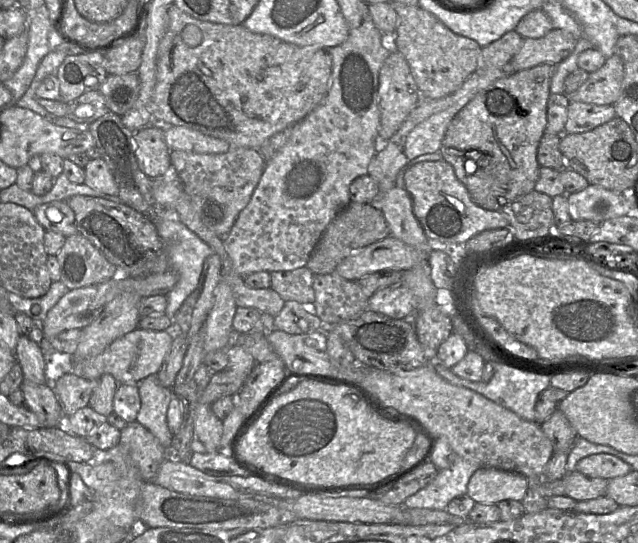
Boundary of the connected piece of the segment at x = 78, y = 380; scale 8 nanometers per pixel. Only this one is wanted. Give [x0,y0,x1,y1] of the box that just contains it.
[52,372,94,417]

